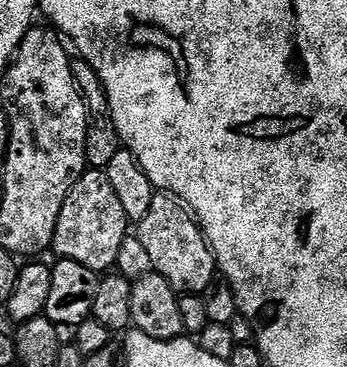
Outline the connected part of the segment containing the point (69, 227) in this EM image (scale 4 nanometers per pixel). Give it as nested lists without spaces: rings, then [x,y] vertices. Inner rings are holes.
[[[86,170],[70,194],[66,194],[66,202],[62,202],[62,214],[58,214],[51,251],[57,252],[55,255],[61,260],[82,262],[82,266],[104,274],[115,269],[118,249],[129,235],[126,210],[122,210],[122,201],[118,194],[114,194],[114,186],[110,186],[107,171]]]

